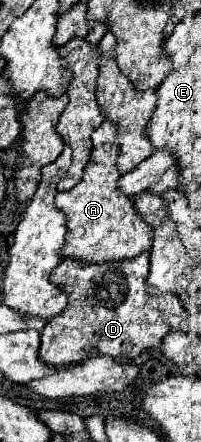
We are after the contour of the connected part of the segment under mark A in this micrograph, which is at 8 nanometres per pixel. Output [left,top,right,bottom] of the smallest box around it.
[55,125,151,265]

